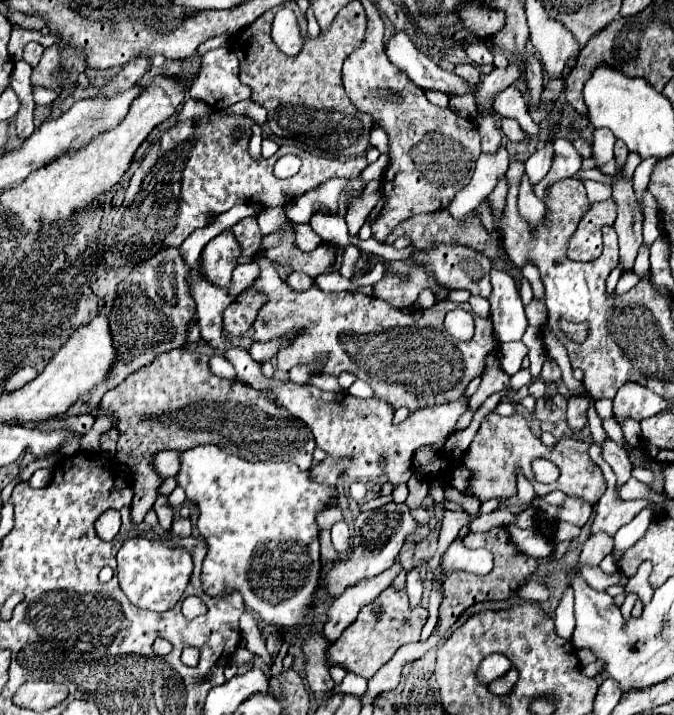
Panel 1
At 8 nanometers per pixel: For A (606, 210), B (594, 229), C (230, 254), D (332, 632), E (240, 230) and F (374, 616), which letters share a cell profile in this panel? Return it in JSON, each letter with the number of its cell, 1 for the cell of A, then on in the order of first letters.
{"A":1,"B":1,"C":2,"D":3,"E":4,"F":5}

